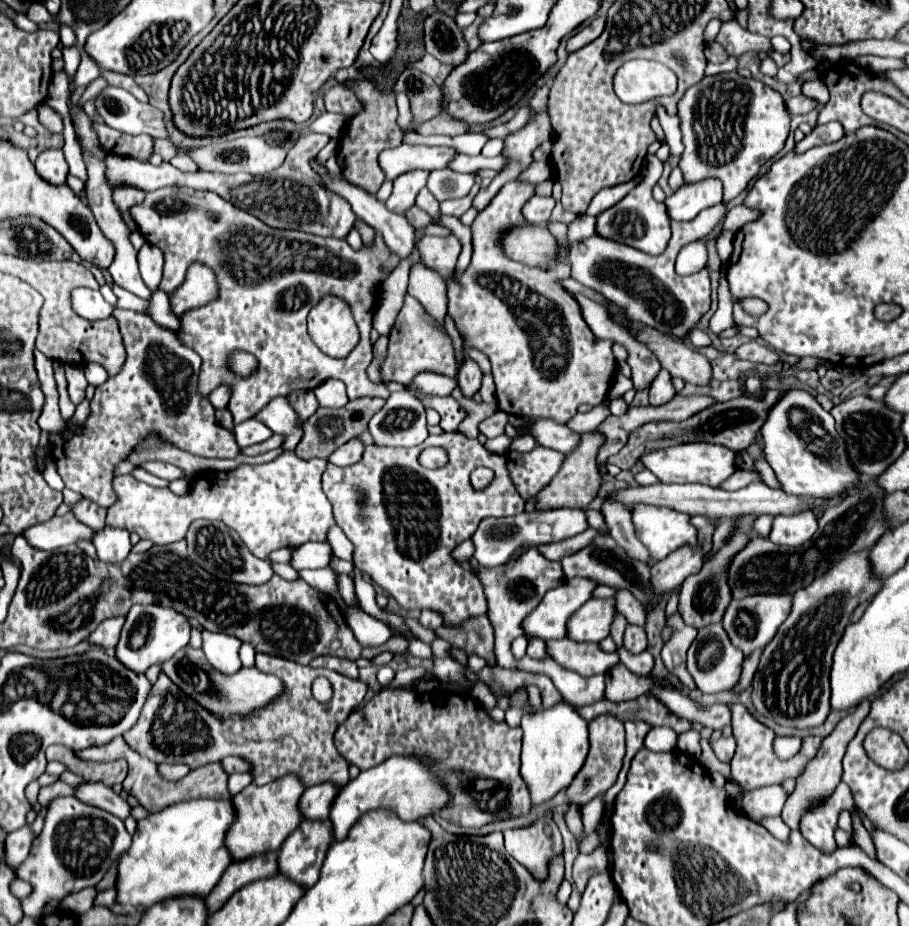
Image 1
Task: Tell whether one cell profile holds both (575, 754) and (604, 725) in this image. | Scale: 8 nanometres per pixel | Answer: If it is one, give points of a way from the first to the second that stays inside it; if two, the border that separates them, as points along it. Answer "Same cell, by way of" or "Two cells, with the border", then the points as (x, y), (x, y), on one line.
Two cells, with the border (566, 791), (575, 779), (575, 776), (578, 776), (579, 770), (583, 767), (588, 756), (590, 748), (588, 723)

